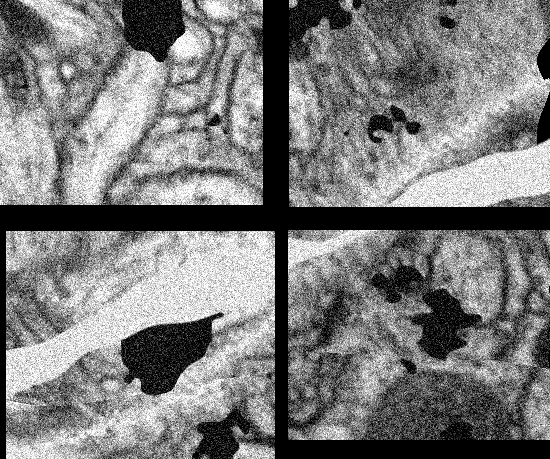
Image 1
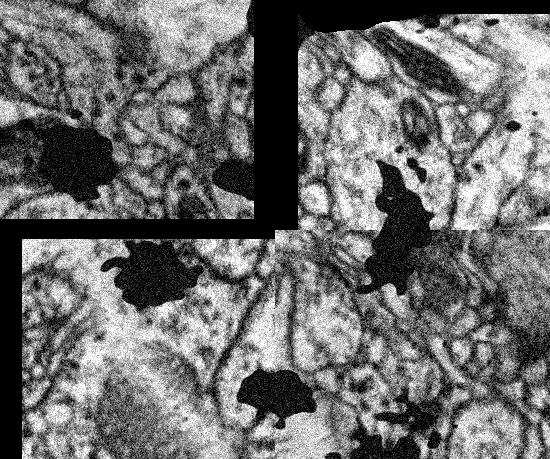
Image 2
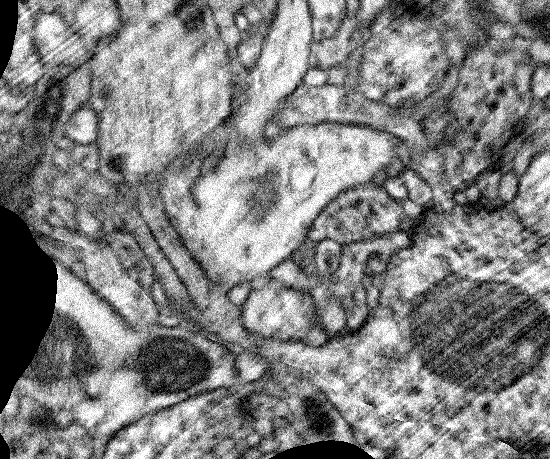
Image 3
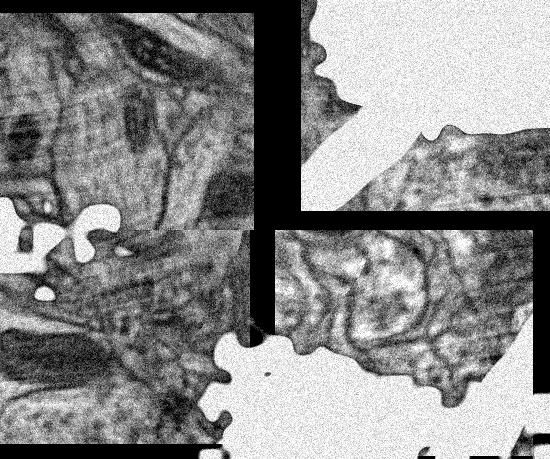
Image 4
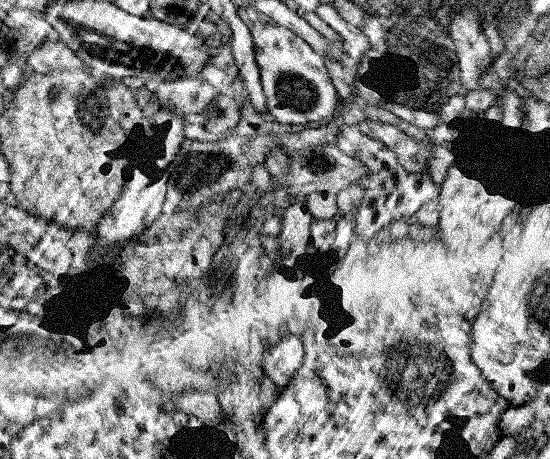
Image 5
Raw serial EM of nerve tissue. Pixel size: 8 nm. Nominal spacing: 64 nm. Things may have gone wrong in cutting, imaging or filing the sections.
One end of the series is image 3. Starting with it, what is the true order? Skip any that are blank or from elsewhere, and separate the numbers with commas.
3, 1, 2, 4, 5

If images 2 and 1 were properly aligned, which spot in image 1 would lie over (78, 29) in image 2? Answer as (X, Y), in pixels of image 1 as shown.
(30, 310)

